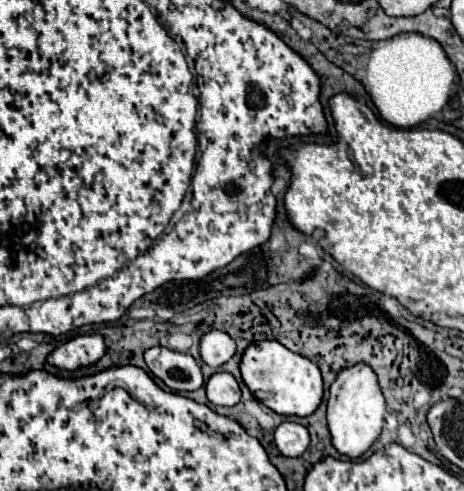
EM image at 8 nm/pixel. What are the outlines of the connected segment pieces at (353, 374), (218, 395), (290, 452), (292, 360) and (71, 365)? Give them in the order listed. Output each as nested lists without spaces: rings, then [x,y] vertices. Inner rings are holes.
[[[357,363],[339,371],[337,379],[329,389],[331,397],[327,403],[327,425],[331,435],[331,445],[349,459],[361,457],[381,435],[385,417],[385,397],[377,385],[373,369],[365,363]]]
[[[215,373],[207,383],[207,399],[213,405],[233,407],[241,401],[239,383],[231,373]]]
[[[285,421],[275,429],[275,445],[285,457],[301,457],[309,447],[309,431],[293,421]]]
[[[277,341],[249,345],[241,359],[241,375],[257,401],[285,417],[309,417],[323,399],[323,377],[319,367]]]
[[[81,335],[49,353],[47,363],[61,371],[75,371],[79,367],[89,367],[97,363],[107,353],[105,337],[101,335]]]

